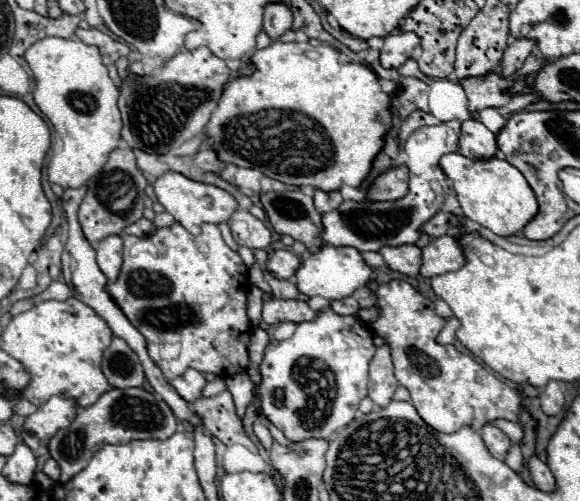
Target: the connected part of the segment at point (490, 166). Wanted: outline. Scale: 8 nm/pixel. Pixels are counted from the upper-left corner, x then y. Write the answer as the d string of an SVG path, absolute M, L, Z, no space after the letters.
M446 154L440 158L440 166L446 176L454 180L454 192L462 212L498 236L508 238L520 234L524 226L538 214L538 202L532 188L528 186L526 178L506 160L470 160L462 154Z

